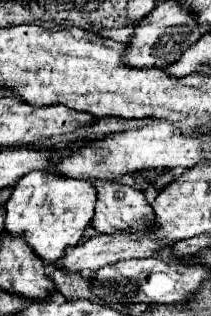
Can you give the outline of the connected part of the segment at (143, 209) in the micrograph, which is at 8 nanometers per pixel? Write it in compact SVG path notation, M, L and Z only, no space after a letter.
M94 180L96 188L96 212L92 218L92 228L100 234L114 234L114 232L134 232L134 234L146 234L152 230L154 212L152 206L146 202L144 192L136 190L126 184L118 182L104 182Z

